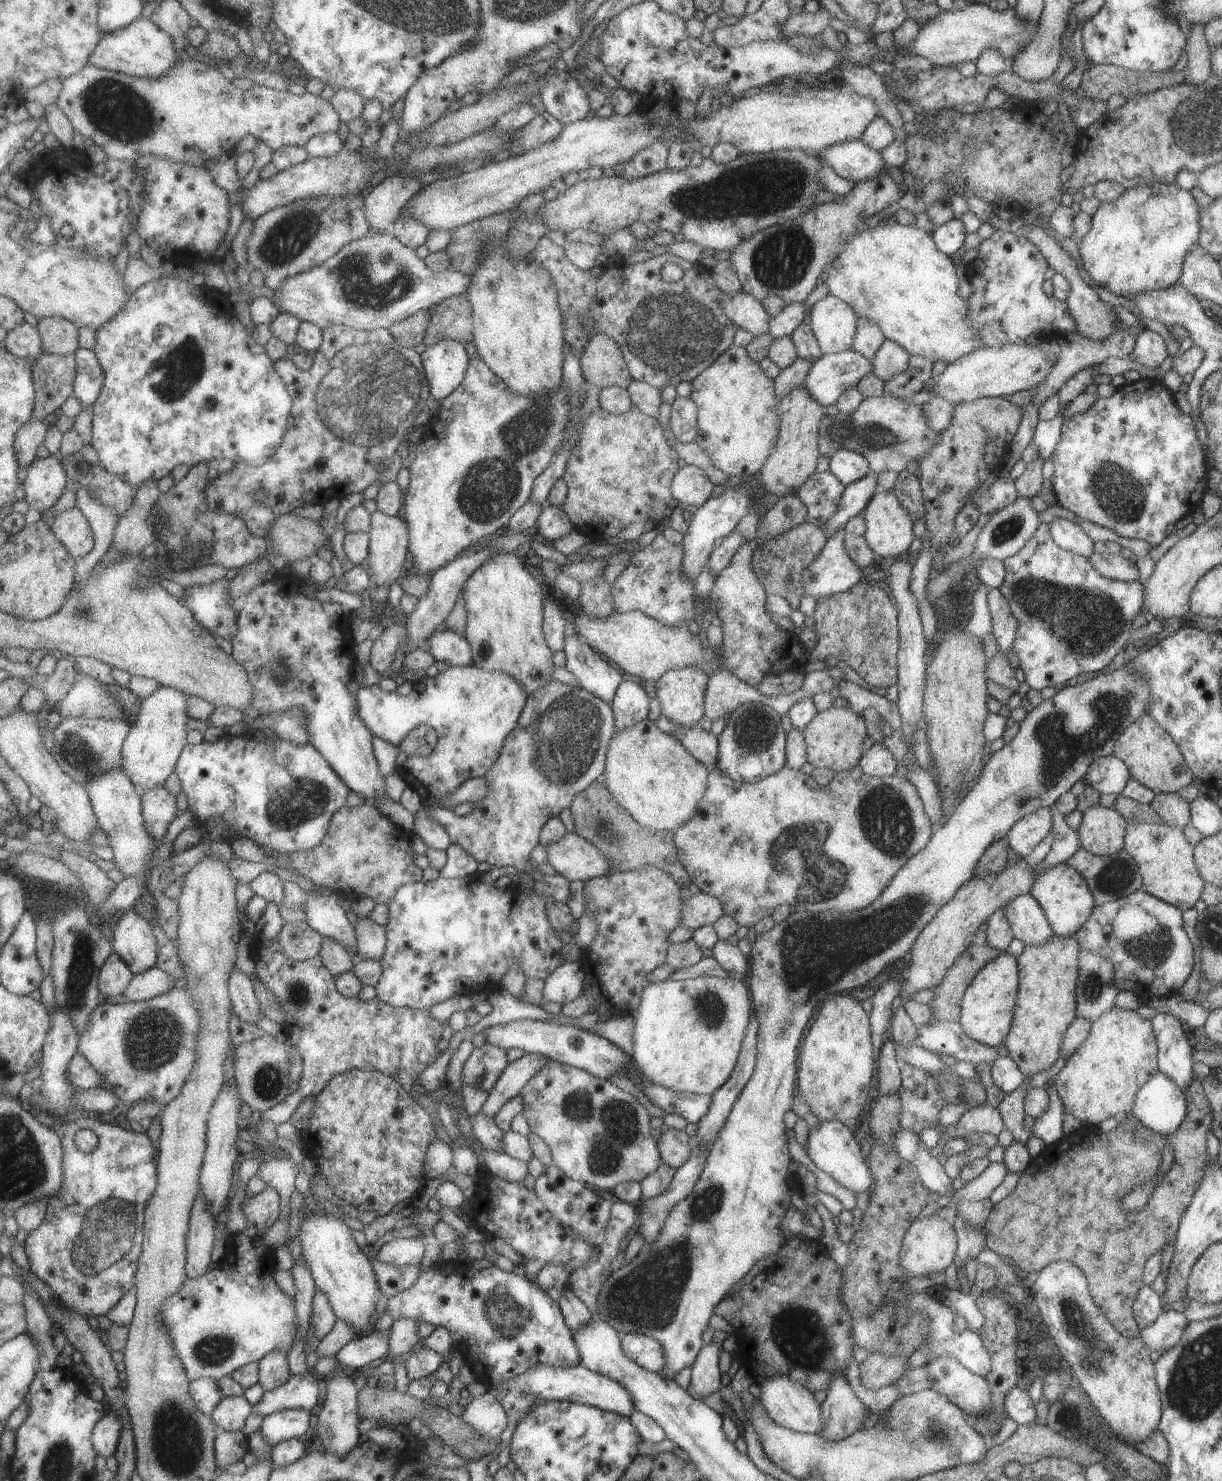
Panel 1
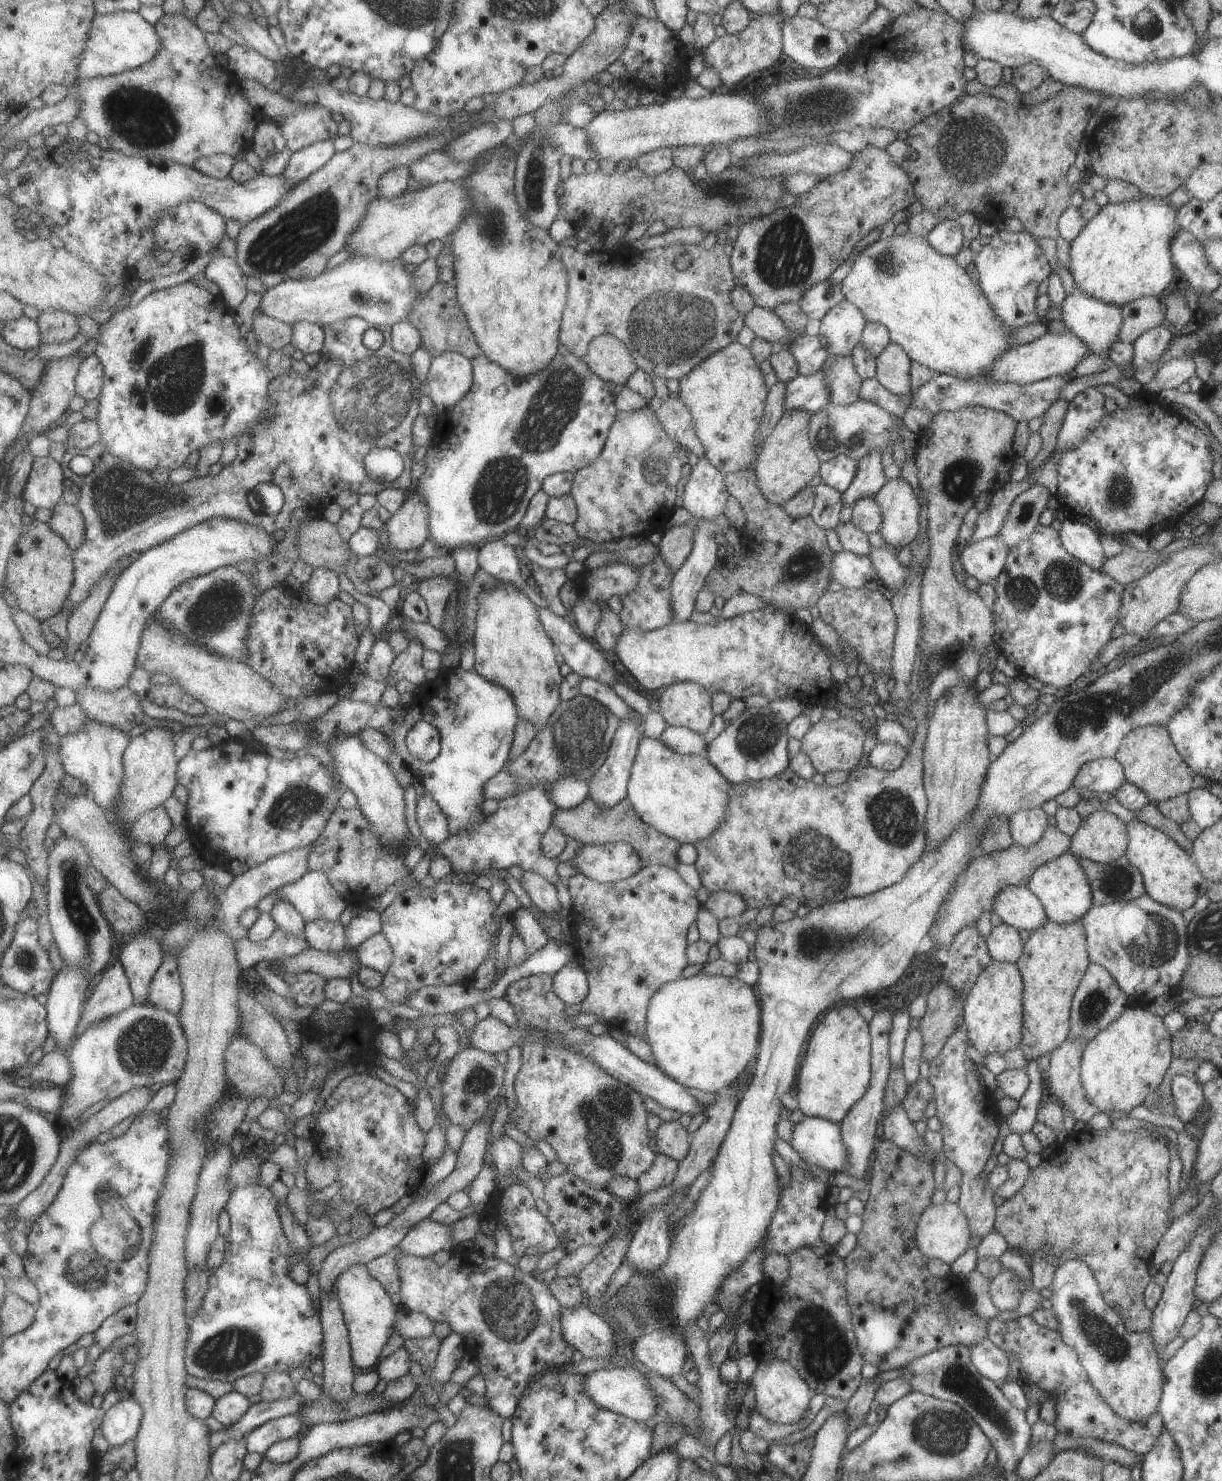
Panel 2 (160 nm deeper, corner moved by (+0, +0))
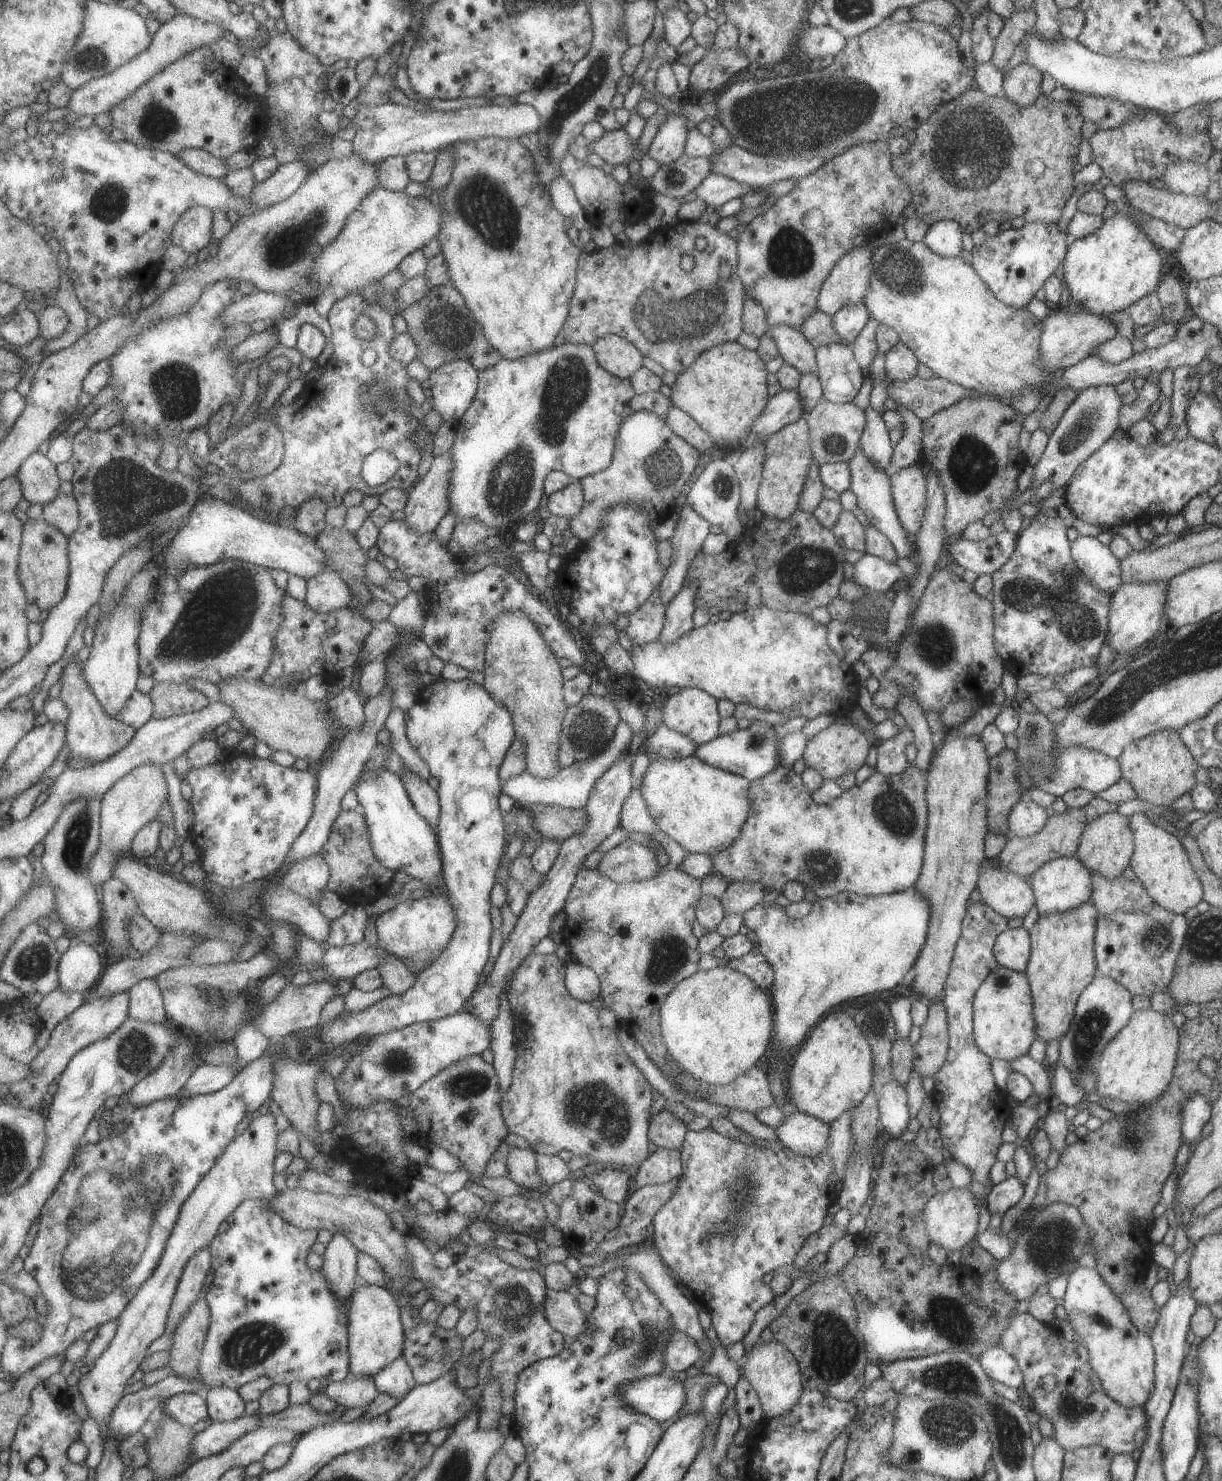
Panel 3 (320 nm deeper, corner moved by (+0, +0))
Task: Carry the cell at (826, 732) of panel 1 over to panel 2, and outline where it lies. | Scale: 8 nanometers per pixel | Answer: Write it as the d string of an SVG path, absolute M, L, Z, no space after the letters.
M841 716L832 721L821 718L809 727L805 736L800 740L802 744L800 750L809 757L817 773L822 775L831 771L847 771L849 773L850 769L859 766L859 758L863 752L861 746L863 746L865 738L862 726L859 726L859 723L854 720Z

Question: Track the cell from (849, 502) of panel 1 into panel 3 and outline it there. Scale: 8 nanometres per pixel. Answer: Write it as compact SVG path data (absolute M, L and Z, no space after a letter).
M867 407L863 412L864 427L860 434L859 447L872 463L890 472L892 449L887 435L889 424L883 419L883 414L871 407Z

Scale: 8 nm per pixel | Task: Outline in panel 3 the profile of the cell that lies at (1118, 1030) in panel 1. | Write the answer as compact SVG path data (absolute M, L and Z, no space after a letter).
M1152 1009L1131 1013L1123 1028L1105 1045L1096 1070L1096 1093L1101 1099L1147 1104L1166 1091L1173 1076L1178 1027L1169 1016Z

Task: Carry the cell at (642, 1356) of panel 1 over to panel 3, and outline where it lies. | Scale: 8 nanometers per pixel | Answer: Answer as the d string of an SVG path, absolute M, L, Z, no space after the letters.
M675 1331L671 1338L664 1349L664 1363L673 1373L685 1371L702 1358L702 1352L695 1340L684 1332Z

